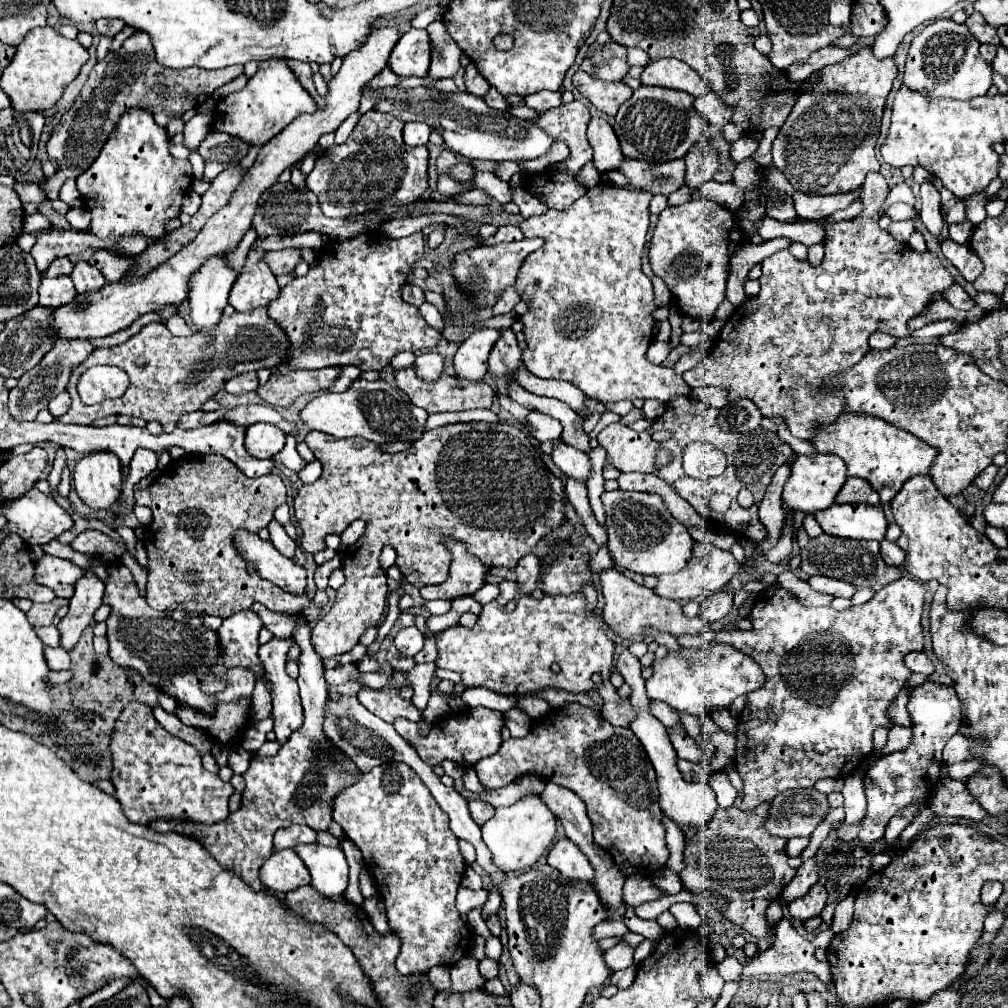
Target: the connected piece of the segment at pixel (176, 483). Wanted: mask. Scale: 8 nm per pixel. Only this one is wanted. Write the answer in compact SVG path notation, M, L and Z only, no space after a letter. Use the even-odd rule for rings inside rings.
M185 454L147 486L135 490L135 502L147 506L153 512L153 524L143 532L143 544L149 554L149 582L147 582L147 602L155 610L177 610L183 608L187 614L211 614L219 618L229 618L235 612L247 610L253 602L261 602L273 612L297 614L309 606L309 596L287 594L263 580L261 576L249 576L247 564L237 554L233 546L233 534L240 528L259 531L273 520L273 512L285 502L285 484L279 476L269 474L263 478L247 478L233 462L217 454ZM185 572L195 572L195 582L185 576Z

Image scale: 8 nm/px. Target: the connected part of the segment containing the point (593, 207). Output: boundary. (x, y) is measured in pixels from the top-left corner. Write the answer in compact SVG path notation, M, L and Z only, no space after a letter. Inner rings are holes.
M597 184L567 210L549 210L543 216L533 216L521 222L519 228L525 238L545 240L539 250L525 258L515 282L521 300L529 306L529 312L521 316L521 322L525 326L523 334L527 342L523 362L531 374L571 382L585 396L601 402L635 398L657 398L669 402L669 398L677 398L679 394L691 394L691 388L685 386L683 378L671 368L655 366L645 358L653 340L655 320L651 312L657 308L653 302L653 284L641 272L651 198L653 194L649 192L631 192L609 184ZM595 312L599 312L597 320L593 320Z

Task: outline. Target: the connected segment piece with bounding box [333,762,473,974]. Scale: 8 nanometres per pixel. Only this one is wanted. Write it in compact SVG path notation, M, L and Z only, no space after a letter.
M385 764L363 774L353 786L347 786L335 798L333 820L343 826L343 832L353 840L363 860L365 868L375 876L377 892L387 906L389 926L401 936L401 952L397 956L397 970L401 974L427 972L433 966L453 966L471 950L473 932L461 920L455 908L455 894L465 874L465 860L457 846L457 836L449 830L449 816L437 806L429 788L421 782L417 772L407 764Z

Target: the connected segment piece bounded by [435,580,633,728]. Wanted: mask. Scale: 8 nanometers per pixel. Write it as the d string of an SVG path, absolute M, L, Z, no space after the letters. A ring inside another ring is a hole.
M503 580L499 584L499 596L491 600L487 606L483 606L483 612L479 616L479 622L473 628L465 628L461 624L451 626L443 632L435 634L437 638L437 666L449 668L457 674L461 674L465 688L489 688L507 696L523 696L533 690L541 690L547 686L555 686L573 694L595 690L603 698L601 714L613 724L629 728L629 722L633 722L633 706L629 706L627 698L621 698L617 690L609 682L609 668L613 662L613 650L615 644L611 640L611 630L603 622L601 614L593 612L587 614L585 608L585 596L583 594L569 594L569 596L543 596L541 600L535 600L533 596L519 596L517 584ZM509 602L515 602L515 608L511 612L505 610ZM551 664L559 664L559 674L551 672ZM599 672L603 676L603 684L595 686L591 682L591 674Z

